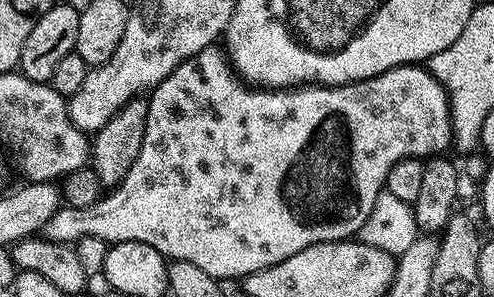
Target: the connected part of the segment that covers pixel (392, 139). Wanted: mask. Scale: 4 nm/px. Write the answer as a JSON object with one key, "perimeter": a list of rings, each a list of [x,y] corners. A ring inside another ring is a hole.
{"perimeter":[[[212,44],[204,47],[204,51],[192,55],[192,59],[180,63],[180,67],[172,71],[172,75],[165,77],[152,90],[148,100],[148,127],[144,127],[144,143],[140,147],[140,155],[136,155],[136,163],[132,163],[132,171],[128,171],[120,184],[113,186],[112,191],[107,192],[92,207],[58,209],[56,215],[52,215],[52,219],[48,219],[48,223],[42,228],[41,236],[65,245],[77,243],[85,237],[104,239],[110,245],[148,243],[148,247],[156,247],[156,251],[160,251],[160,255],[170,261],[193,263],[194,266],[208,271],[208,275],[219,279],[241,279],[256,271],[264,271],[264,267],[272,267],[272,263],[288,259],[288,255],[296,255],[296,251],[304,251],[304,247],[312,247],[312,243],[357,238],[368,215],[372,215],[372,207],[376,207],[376,199],[385,190],[392,167],[396,167],[396,163],[400,163],[400,159],[405,157],[429,159],[445,154],[446,148],[451,148],[454,139],[454,128],[450,122],[450,96],[446,94],[446,88],[432,76],[429,68],[421,64],[401,65],[372,79],[347,85],[271,89],[251,87],[243,81],[231,65],[227,50]]]}

